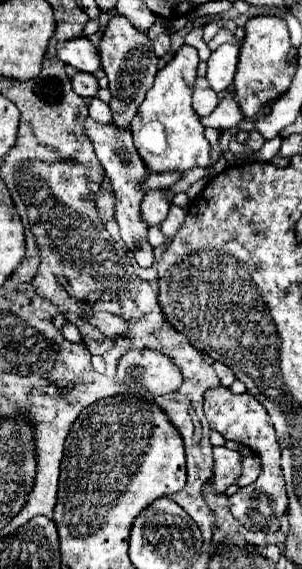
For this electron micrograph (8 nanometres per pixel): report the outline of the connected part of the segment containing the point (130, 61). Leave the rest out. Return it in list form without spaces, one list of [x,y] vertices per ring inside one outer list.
[[[113,16],[103,32],[103,38],[99,42],[99,56],[103,72],[109,80],[111,90],[111,102],[109,108],[113,112],[113,126],[129,130],[129,124],[133,116],[137,114],[137,108],[141,100],[145,100],[145,92],[153,86],[155,74],[157,74],[157,56],[153,54],[153,48],[149,44],[147,34],[137,32],[125,16]]]

